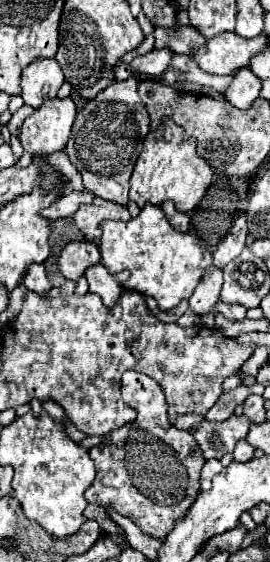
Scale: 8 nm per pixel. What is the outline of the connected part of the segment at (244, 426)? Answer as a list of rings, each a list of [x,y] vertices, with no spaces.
[[[231,415],[229,419],[211,425],[207,433],[205,433],[205,421],[203,421],[193,433],[193,437],[205,459],[221,459],[225,453],[233,453],[233,447],[237,441],[245,439],[249,425],[251,425],[249,419],[245,419],[243,415],[239,417]]]

